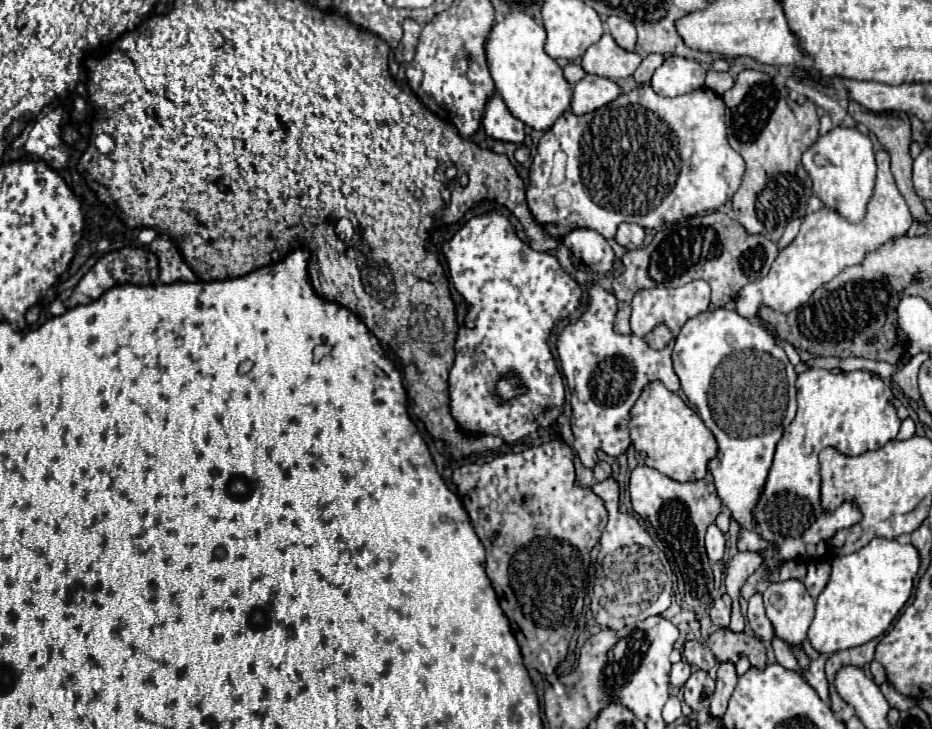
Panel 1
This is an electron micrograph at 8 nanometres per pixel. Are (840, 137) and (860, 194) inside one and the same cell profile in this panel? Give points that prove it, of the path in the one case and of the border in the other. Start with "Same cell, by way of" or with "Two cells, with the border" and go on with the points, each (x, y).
Same cell, by way of (858, 194)

